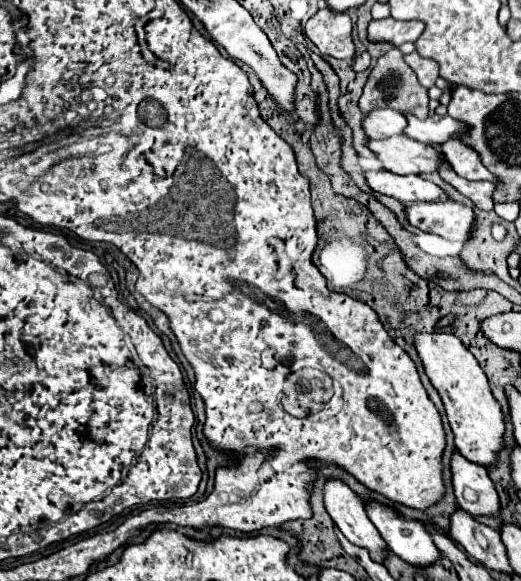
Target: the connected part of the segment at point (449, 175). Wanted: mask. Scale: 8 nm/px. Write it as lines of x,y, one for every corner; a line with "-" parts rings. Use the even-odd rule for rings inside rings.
441,167
439,175
443,181
451,183
461,195
471,199
475,203
475,207
493,209
493,191
495,191
493,183
489,183
489,181
467,181
467,179
459,177
451,167

